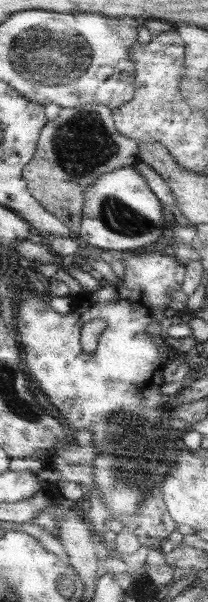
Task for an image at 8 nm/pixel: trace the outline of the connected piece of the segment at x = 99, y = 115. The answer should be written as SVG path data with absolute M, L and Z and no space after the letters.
M108 105L61 108L58 116L43 127L34 159L26 165L28 188L47 211L66 222L78 235L84 220L86 191L103 175L137 164L139 144L116 129L114 111Z

